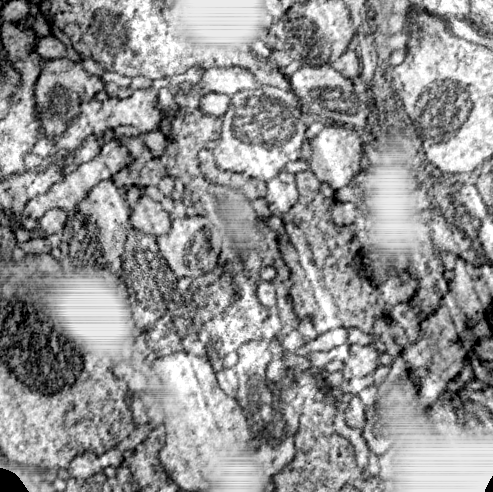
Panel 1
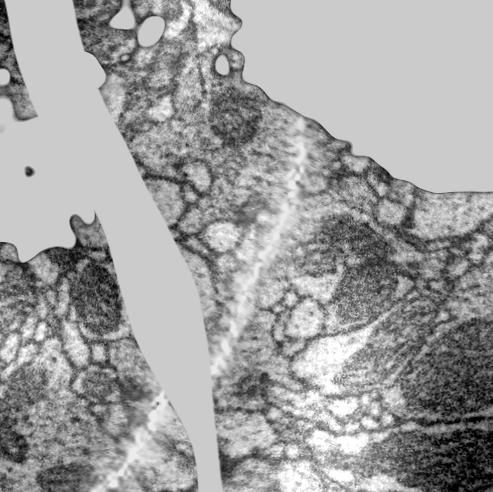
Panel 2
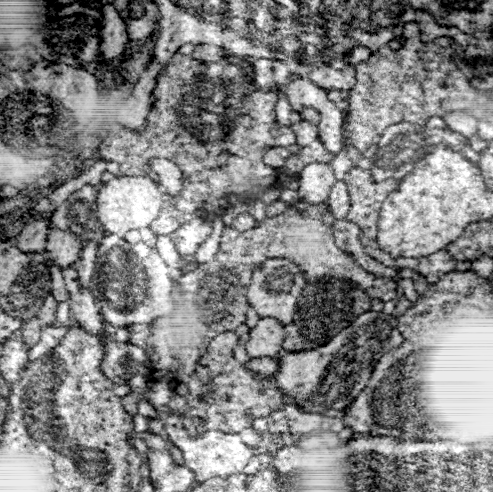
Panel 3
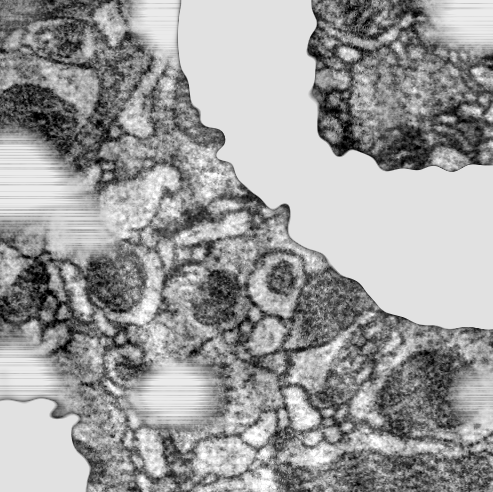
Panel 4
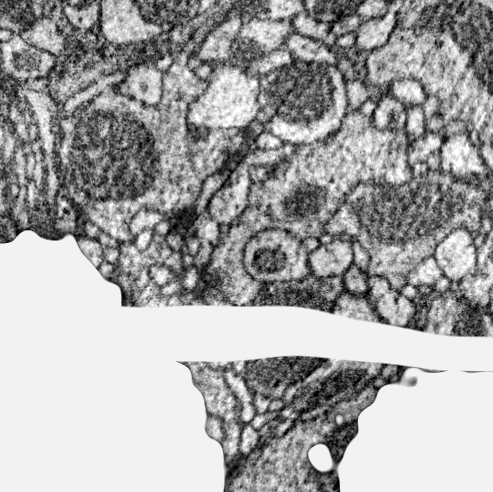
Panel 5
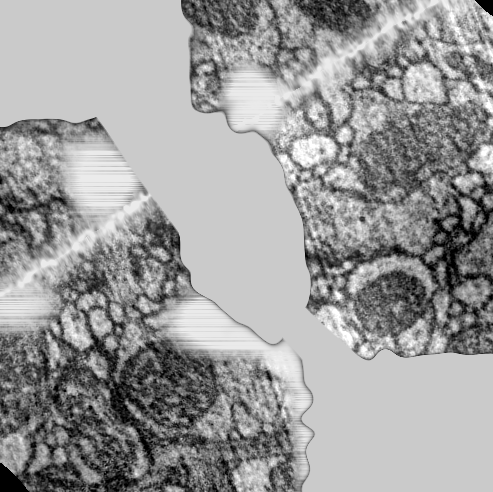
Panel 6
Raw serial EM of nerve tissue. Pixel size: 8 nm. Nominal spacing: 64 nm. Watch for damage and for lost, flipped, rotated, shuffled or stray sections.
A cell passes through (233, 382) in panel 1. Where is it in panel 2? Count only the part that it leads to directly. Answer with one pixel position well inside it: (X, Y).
(402, 189)

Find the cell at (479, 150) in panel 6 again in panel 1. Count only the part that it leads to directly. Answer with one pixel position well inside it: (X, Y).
(62, 86)

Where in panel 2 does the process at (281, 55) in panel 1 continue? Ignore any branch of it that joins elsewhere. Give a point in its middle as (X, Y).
(42, 307)

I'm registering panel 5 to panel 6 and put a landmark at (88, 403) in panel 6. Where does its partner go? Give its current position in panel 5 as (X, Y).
(31, 188)

